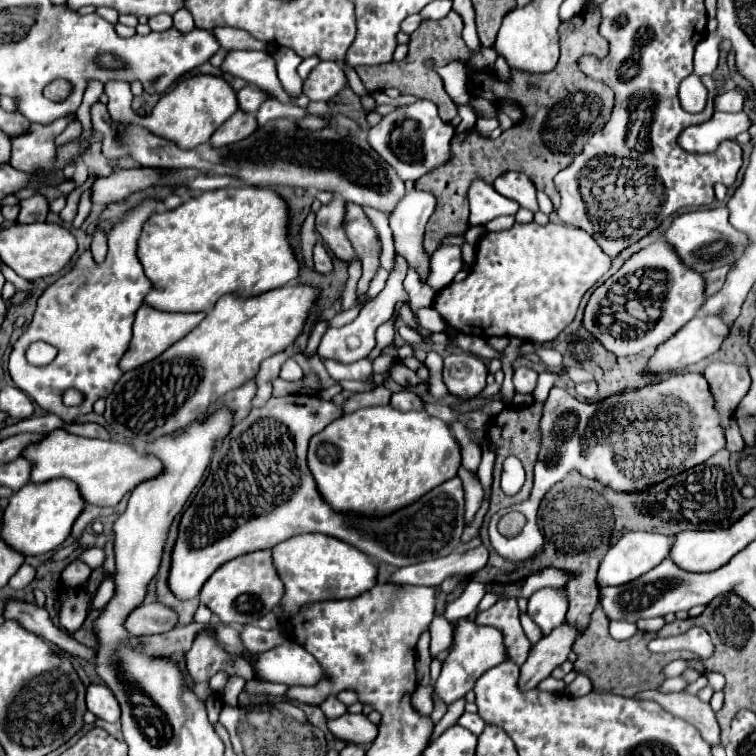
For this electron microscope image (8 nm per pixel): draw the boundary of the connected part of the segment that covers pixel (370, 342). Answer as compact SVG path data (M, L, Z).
M396 254L396 260L394 260L394 268L390 270L390 276L388 276L388 282L386 282L386 288L374 296L358 314L356 320L352 320L350 324L342 326L342 328L328 328L326 334L322 336L322 342L318 346L318 356L322 360L326 358L334 358L334 360L340 360L344 364L348 362L356 362L356 360L362 360L370 354L370 350L376 346L376 340L374 340L374 332L376 328L386 322L388 318L392 318L392 312L394 312L394 306L396 302L400 304L410 304L410 298L408 298L408 292L404 290L402 282L404 282L404 276L406 276L406 270L408 270L408 264L404 262L404 258L400 258L400 254Z

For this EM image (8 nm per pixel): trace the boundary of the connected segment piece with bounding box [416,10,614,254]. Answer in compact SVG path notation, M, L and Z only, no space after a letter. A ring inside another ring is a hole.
M584 10L570 18L568 22L562 22L560 26L560 62L558 66L548 74L524 74L524 72L512 72L512 88L508 84L500 84L494 72L478 72L472 66L468 66L468 92L472 96L486 96L490 92L490 98L510 98L518 100L524 108L526 118L510 128L510 132L502 132L498 140L484 138L484 144L468 144L468 148L458 148L458 144L452 144L452 158L450 162L444 162L444 166L438 166L436 170L430 170L422 178L416 180L416 186L422 190L430 190L438 204L428 220L426 236L424 236L424 248L428 254L432 254L440 240L448 234L462 234L454 230L466 230L468 228L468 200L466 190L472 182L472 178L484 178L492 184L492 180L508 170L516 170L526 174L536 190L542 190L550 196L554 210L560 208L560 196L554 188L552 178L556 172L566 168L570 160L582 152L584 142L600 132L606 122L610 120L612 106L614 106L614 92L604 86L602 82L586 78L578 66L576 58L582 54L596 54L606 56L608 44L600 44L600 14Z

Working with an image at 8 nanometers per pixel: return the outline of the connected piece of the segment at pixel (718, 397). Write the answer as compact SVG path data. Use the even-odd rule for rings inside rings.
M710 364L706 366L706 380L710 386L710 394L714 398L716 412L720 416L720 426L726 436L726 448L730 452L742 452L744 440L738 428L738 420L734 416L738 402L746 396L750 388L750 374L744 366L734 364Z

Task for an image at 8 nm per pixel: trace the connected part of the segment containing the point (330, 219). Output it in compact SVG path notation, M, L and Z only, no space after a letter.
M336 198L328 206L322 206L316 212L316 230L338 258L352 260L354 248L350 246L350 242L348 242L348 238L344 236L344 230L342 230L344 204L346 204L344 200Z

